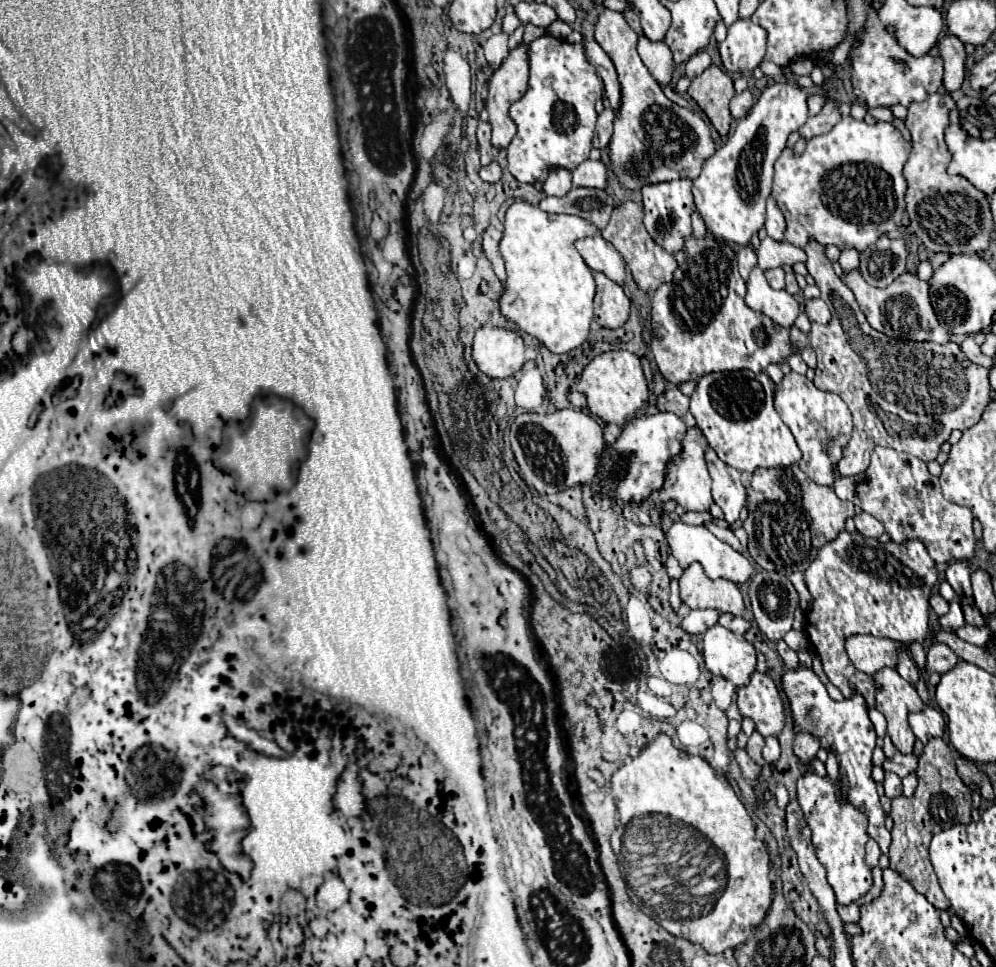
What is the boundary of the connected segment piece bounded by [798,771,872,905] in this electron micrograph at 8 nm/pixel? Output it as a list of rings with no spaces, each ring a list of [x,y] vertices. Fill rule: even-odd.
[[[814,771],[804,773],[798,779],[798,803],[806,815],[806,821],[812,829],[812,843],[816,849],[818,861],[828,873],[828,883],[832,885],[840,905],[858,901],[872,887],[870,867],[864,863],[864,847],[868,841],[866,835],[866,817],[862,811],[850,803],[836,801],[836,789],[830,777],[820,777]]]

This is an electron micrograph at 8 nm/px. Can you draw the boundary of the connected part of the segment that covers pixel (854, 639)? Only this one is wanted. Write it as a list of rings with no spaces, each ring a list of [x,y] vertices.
[[[850,635],[844,641],[844,647],[858,671],[874,675],[884,667],[896,667],[898,649],[902,645],[892,639],[880,639],[874,635]]]

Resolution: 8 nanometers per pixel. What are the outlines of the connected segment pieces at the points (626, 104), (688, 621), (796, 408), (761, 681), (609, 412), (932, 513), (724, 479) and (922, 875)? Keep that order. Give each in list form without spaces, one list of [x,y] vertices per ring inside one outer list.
[[[602,9],[594,25],[594,37],[598,45],[612,59],[620,81],[620,109],[614,119],[614,135],[610,139],[610,165],[612,173],[622,187],[640,191],[648,183],[664,183],[674,179],[696,179],[702,163],[714,153],[714,141],[710,129],[700,115],[672,103],[642,63],[636,41],[638,35],[626,23],[624,15],[612,9]]]
[[[696,609],[696,611],[690,611],[682,619],[682,629],[692,635],[702,635],[712,625],[718,623],[718,617],[720,617],[720,613],[716,609]]]
[[[790,371],[788,375],[784,375],[780,383],[776,383],[774,409],[778,411],[782,421],[790,427],[802,451],[802,459],[798,461],[800,469],[814,483],[816,475],[838,475],[836,465],[842,459],[848,439],[852,437],[852,415],[848,411],[848,405],[840,399],[840,395],[822,391],[806,375]]]
[[[754,671],[748,685],[736,691],[736,701],[742,717],[750,717],[762,737],[780,735],[784,727],[784,707],[774,681]]]
[[[608,351],[594,357],[578,379],[578,391],[586,395],[592,415],[600,417],[604,423],[616,423],[620,427],[626,425],[648,399],[648,383],[640,359],[630,351]]]
[[[876,447],[872,453],[872,463],[864,473],[854,477],[838,477],[832,489],[842,501],[850,501],[882,521],[894,543],[918,539],[936,563],[968,561],[974,557],[976,537],[972,533],[972,511],[946,501],[940,491],[938,477],[930,475],[926,463],[914,455]]]
[[[706,447],[706,465],[712,477],[712,497],[716,505],[724,511],[724,519],[734,523],[746,505],[746,489],[742,485],[742,473],[728,467],[712,447]]]
[[[940,737],[932,739],[924,747],[924,751],[918,759],[916,777],[918,777],[918,787],[910,799],[908,797],[892,799],[890,817],[894,819],[894,829],[892,829],[892,843],[890,843],[890,851],[888,851],[890,869],[894,869],[902,879],[912,883],[912,887],[916,887],[916,891],[920,891],[934,907],[948,909],[950,903],[946,899],[944,891],[940,889],[936,873],[928,859],[928,845],[930,845],[930,839],[934,833],[944,831],[958,823],[972,821],[972,815],[970,815],[972,813],[972,797],[970,797],[970,789],[962,783],[962,779],[956,773],[954,755],[952,755],[950,747]]]

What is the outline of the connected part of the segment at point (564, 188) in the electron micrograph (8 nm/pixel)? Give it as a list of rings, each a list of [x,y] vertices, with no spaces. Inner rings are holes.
[[[566,169],[548,173],[548,179],[544,179],[542,183],[542,193],[546,193],[548,197],[562,197],[570,189],[572,189],[572,177],[570,177],[570,171]]]

